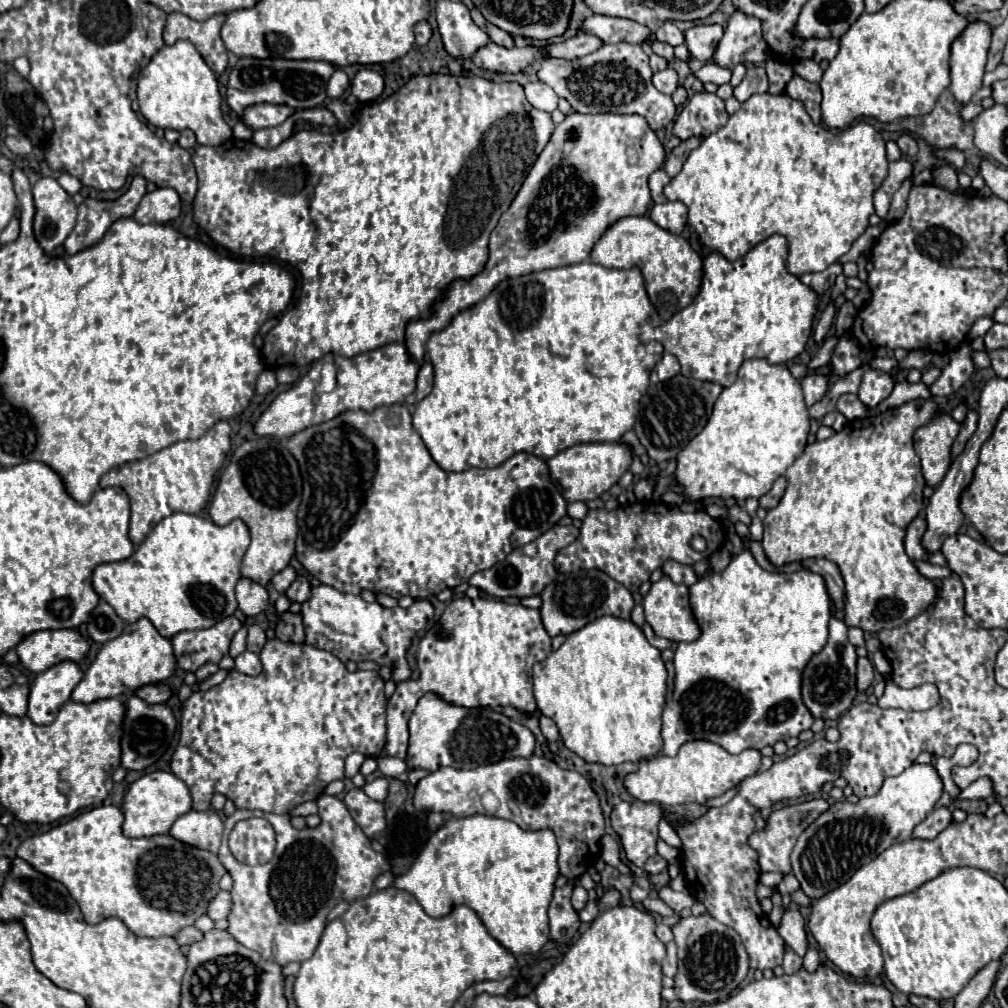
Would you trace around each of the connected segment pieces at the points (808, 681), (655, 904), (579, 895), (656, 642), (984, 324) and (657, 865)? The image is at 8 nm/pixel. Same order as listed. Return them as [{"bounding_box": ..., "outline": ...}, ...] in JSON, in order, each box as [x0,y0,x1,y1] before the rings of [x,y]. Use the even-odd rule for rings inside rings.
[{"bounding_box":[802,602,856,720],"outline":[[[832,602],[832,618],[830,618],[830,634],[826,646],[810,658],[802,672],[802,700],[804,706],[812,712],[814,718],[822,720],[836,720],[844,714],[856,696],[856,650],[848,642],[848,628],[842,620],[834,616],[834,602]]]},{"bounding_box":[642,898,674,917],"outline":[[[647,898],[642,902],[644,909],[650,913],[656,913],[662,917],[669,917],[674,911],[660,898]]]},{"bounding_box":[572,886,588,910],"outline":[[[576,886],[574,894],[572,894],[572,906],[576,910],[582,910],[586,906],[586,902],[588,902],[588,890],[584,890],[582,886]]]},{"bounding_box":[642,623,671,651],"outline":[[[645,623],[643,625],[642,631],[644,632],[644,635],[646,636],[647,640],[654,647],[658,648],[661,651],[670,648],[671,642],[665,638],[656,636],[656,634],[654,634],[654,631],[652,630],[648,623]]]},{"bounding_box":[969,318,994,340],"outline":[[[978,318],[976,322],[974,322],[974,326],[972,326],[972,330],[969,332],[970,340],[974,340],[974,338],[978,338],[978,336],[984,336],[988,330],[990,330],[990,326],[994,324],[994,320],[992,318]]]},{"bounding_box":[644,854,668,874],"outline":[[[658,854],[656,856],[650,856],[648,858],[648,862],[644,864],[644,870],[648,872],[648,874],[660,874],[662,870],[666,870],[668,868],[668,864],[666,864],[666,860],[664,858],[660,858]]]}]

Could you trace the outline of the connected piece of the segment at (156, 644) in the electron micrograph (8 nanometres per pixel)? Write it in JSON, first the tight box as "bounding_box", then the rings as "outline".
{"bounding_box":[70,618,176,704],"outline":[[[140,618],[134,624],[126,624],[118,640],[110,640],[98,652],[96,660],[86,670],[80,684],[74,688],[70,700],[80,704],[90,704],[102,698],[124,698],[126,694],[136,692],[138,688],[154,682],[164,682],[176,670],[176,660],[172,654],[170,640],[162,638],[148,618]]]}

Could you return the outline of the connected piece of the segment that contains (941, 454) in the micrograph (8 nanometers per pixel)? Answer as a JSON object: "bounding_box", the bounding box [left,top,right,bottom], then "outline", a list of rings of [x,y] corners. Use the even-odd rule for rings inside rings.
{"bounding_box":[914,414,960,488],"outline":[[[942,414],[914,434],[914,448],[922,460],[922,474],[932,488],[942,482],[950,468],[950,448],[958,430],[960,424],[952,416]]]}

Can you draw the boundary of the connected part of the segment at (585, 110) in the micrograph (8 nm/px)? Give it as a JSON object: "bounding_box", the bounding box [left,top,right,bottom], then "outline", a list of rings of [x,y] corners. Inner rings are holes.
{"bounding_box":[538,42,676,132],"outline":[[[628,42],[608,44],[598,48],[598,52],[592,52],[572,62],[548,58],[538,68],[538,78],[550,88],[554,88],[554,92],[560,98],[566,98],[572,104],[572,108],[580,114],[600,114],[600,112],[640,114],[646,118],[650,130],[654,132],[666,128],[676,116],[676,106],[670,100],[670,96],[654,88],[648,56],[642,52],[638,44],[628,44]]]}

